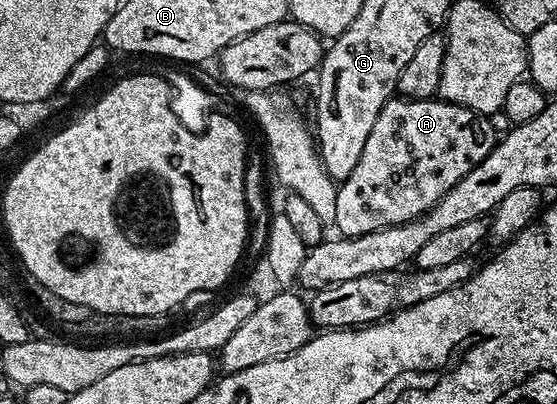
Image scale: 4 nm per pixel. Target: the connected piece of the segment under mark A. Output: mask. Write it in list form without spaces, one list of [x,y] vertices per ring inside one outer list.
[[[391,97],[380,109],[356,169],[341,180],[333,226],[342,237],[360,237],[420,217],[494,147],[496,136],[489,118],[477,111],[432,99]]]

